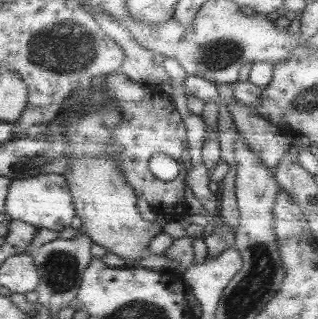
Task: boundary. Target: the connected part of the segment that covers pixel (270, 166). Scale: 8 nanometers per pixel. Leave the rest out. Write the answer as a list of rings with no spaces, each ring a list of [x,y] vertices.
[[[233,99],[228,104],[228,110],[233,116],[238,135],[274,176],[278,163],[290,150],[289,138],[281,133],[278,125],[253,114],[250,107],[244,106],[238,100]]]

